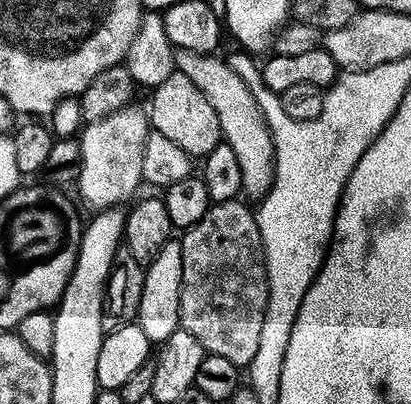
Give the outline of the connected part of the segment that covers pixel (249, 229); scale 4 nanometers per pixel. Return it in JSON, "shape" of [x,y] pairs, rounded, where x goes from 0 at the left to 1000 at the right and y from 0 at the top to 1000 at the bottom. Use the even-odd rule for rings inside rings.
{"shape":[[[582,493],[528,498],[499,532],[443,579],[440,730],[436,733],[436,802],[489,849],[501,876],[540,879],[557,899],[584,908],[611,901],[635,829],[645,822],[650,780],[650,644],[640,636],[640,594],[620,527]]]}

